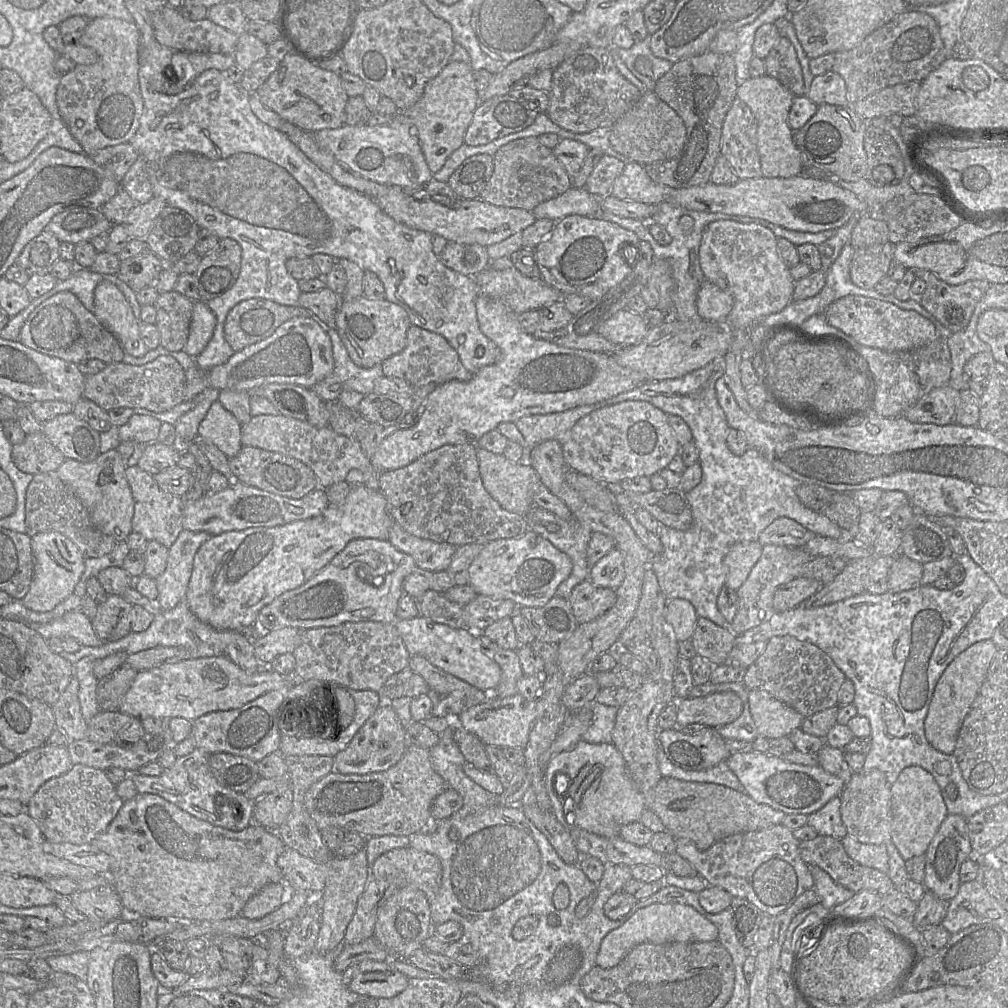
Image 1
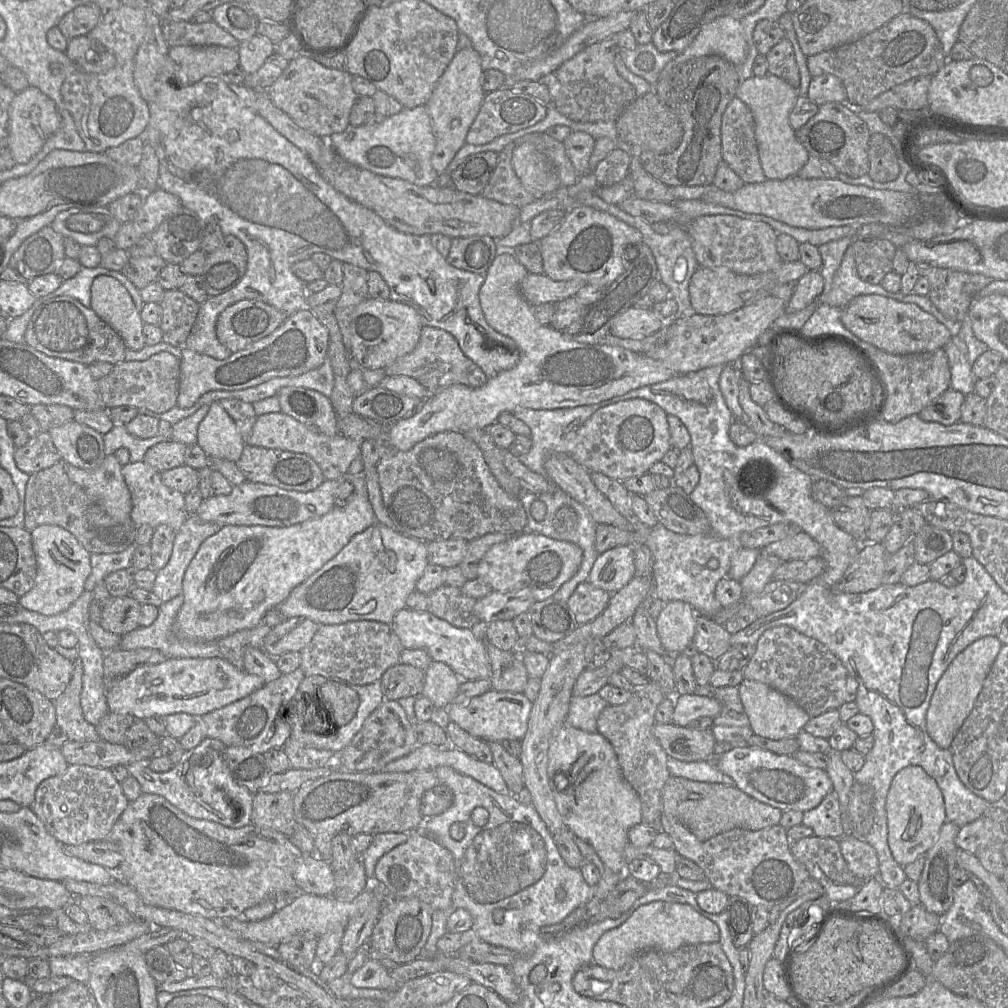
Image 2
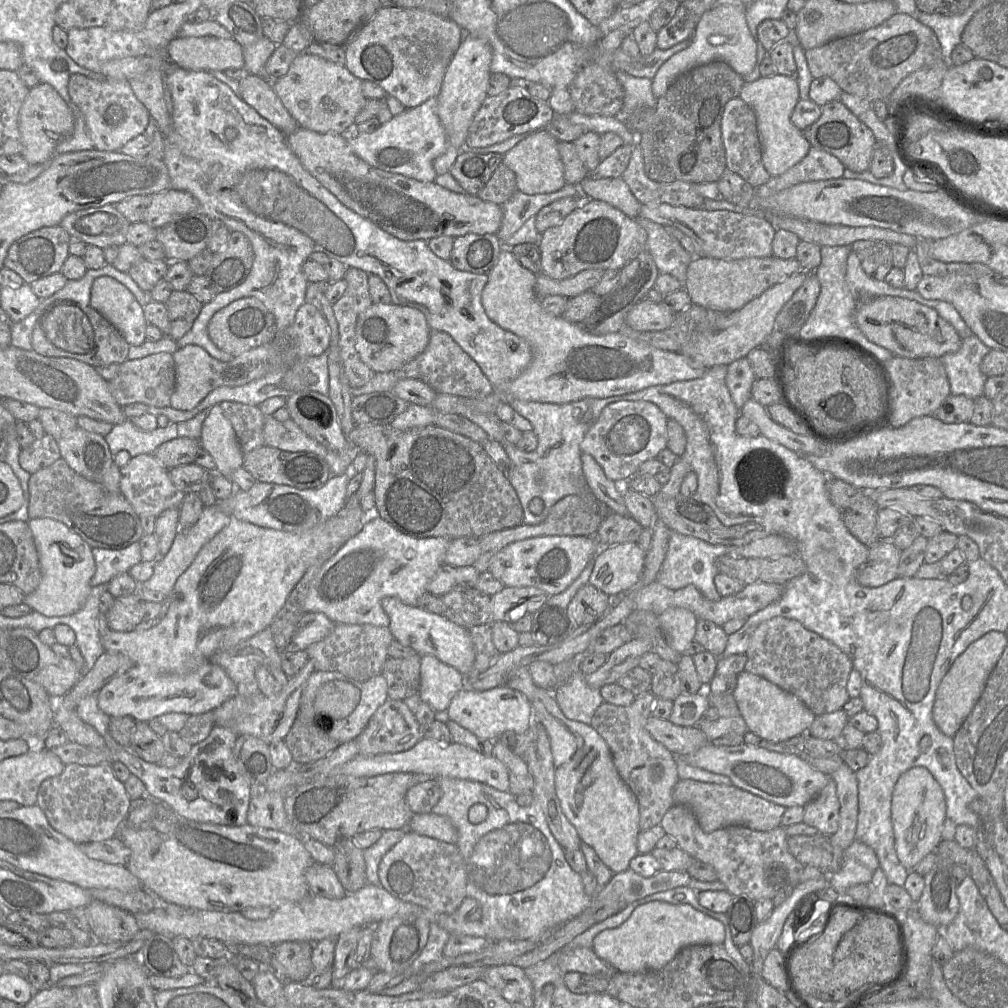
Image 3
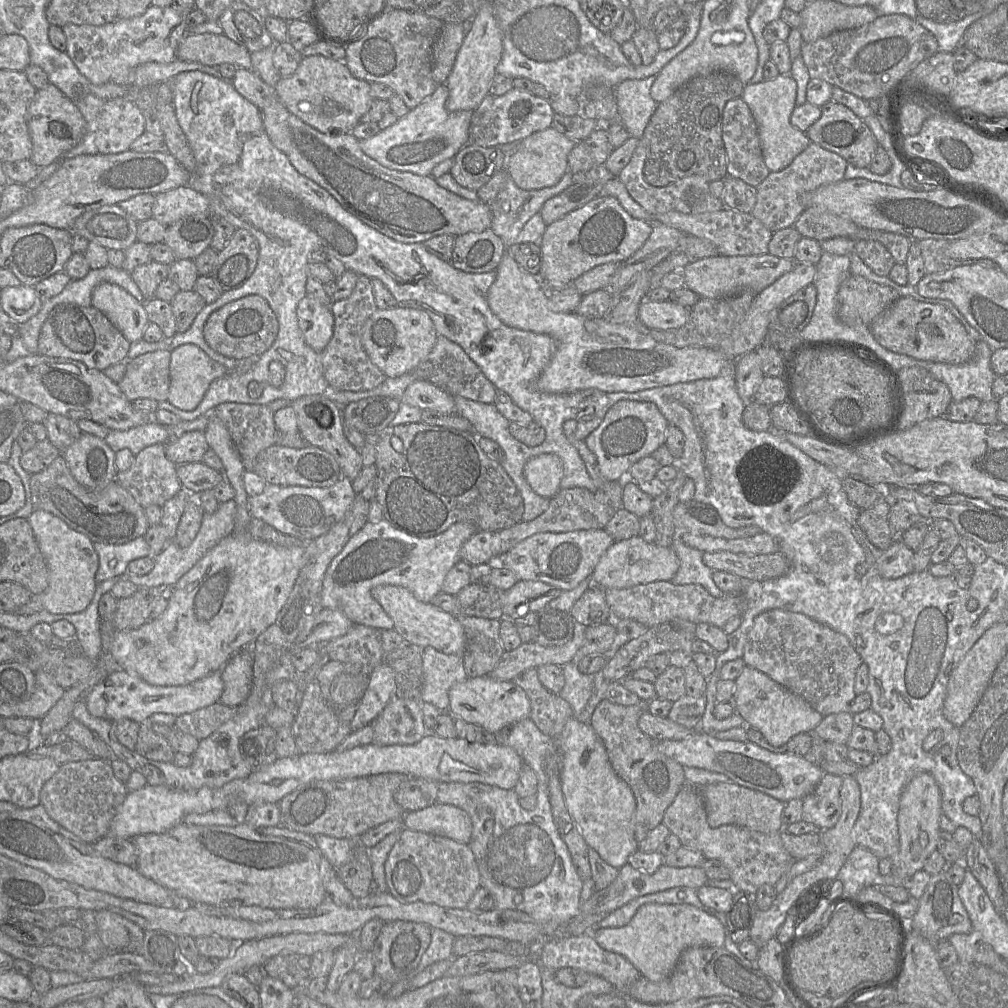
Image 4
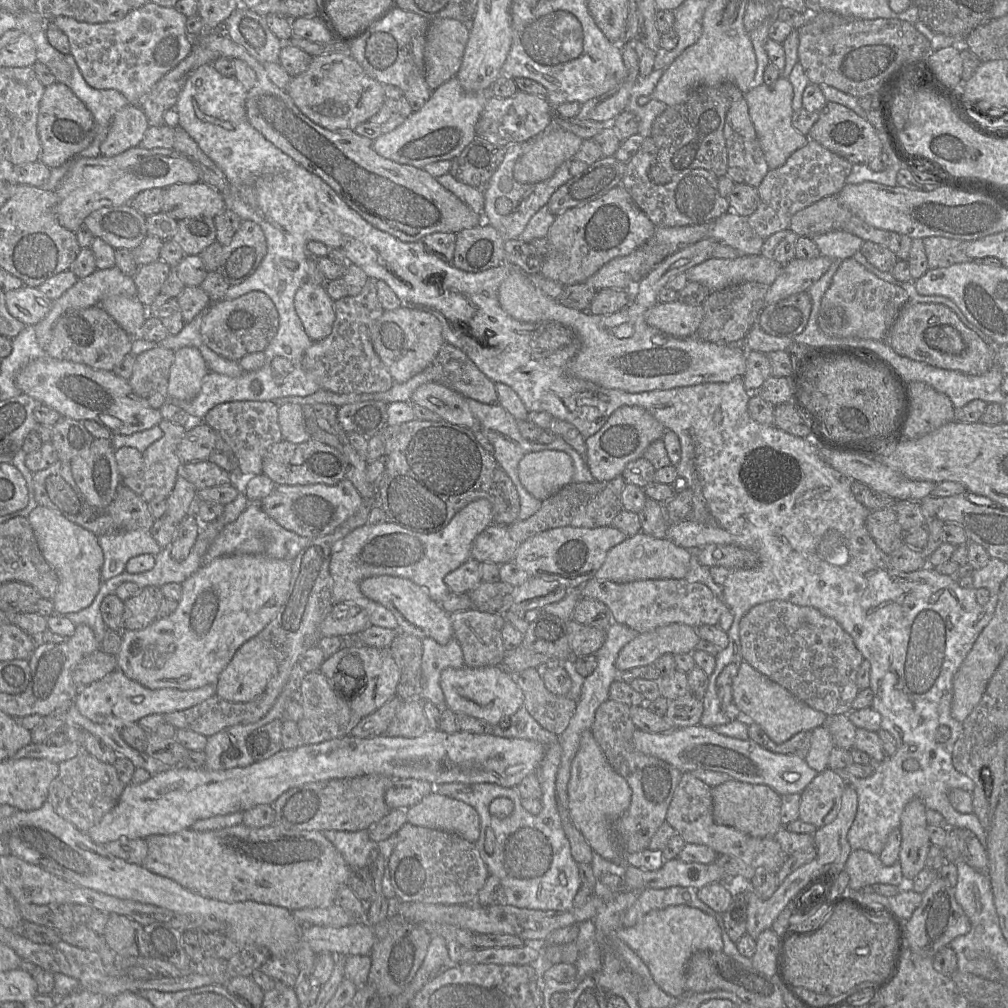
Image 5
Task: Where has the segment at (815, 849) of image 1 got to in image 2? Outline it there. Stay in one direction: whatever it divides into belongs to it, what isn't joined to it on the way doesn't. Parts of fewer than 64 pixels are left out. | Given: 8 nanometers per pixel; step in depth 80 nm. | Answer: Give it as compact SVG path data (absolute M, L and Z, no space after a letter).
M810 837L791 841L791 853L816 878L828 878L839 885L858 889L867 881L857 877L848 868L840 850L839 839Z

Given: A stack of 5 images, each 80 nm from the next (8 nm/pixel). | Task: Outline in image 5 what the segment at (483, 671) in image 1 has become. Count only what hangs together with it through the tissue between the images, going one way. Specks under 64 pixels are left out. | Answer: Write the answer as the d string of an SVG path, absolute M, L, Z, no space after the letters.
M389 575L374 576L364 579L360 583L360 590L365 597L383 605L394 615L399 625L398 632L416 636L420 640L429 637L441 645L454 637L450 614L443 610L440 603L431 599L425 587L411 580Z

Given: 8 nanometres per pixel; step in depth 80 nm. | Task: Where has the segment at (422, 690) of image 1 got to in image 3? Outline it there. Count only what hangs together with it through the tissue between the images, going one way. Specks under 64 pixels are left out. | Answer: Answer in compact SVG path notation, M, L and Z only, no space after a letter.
M416 653L407 658L389 657L386 660L382 674L387 682L389 699L404 700L419 695L421 657Z

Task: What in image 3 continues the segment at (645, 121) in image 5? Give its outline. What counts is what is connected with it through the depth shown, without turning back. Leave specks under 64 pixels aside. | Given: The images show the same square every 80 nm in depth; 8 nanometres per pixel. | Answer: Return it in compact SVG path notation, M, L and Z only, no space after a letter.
M615 71L619 83L624 89L623 106L620 117L625 122L633 112L641 108L655 108L657 99L652 93L652 80L631 76L623 71Z

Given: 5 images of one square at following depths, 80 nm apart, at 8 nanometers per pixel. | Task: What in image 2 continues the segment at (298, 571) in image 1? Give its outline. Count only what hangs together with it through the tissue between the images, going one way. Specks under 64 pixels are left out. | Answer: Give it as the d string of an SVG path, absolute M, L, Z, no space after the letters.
M353 494L325 515L289 527L225 525L200 546L183 578L184 604L173 625L178 638L213 641L262 623L268 610L283 602L297 586L335 557L356 534L376 523L368 498Z

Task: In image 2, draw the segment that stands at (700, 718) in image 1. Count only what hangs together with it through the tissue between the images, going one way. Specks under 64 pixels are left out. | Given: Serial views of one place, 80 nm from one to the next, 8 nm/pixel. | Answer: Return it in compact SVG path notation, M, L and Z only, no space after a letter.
M695 694L674 695L675 709L672 724L680 727L688 725L700 717L715 718L721 711L721 704L714 698Z

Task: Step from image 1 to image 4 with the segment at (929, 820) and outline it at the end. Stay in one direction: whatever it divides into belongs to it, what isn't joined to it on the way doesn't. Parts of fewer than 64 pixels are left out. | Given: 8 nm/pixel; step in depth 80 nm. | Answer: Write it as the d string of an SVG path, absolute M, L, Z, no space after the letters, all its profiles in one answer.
M929 773L915 775L905 787L899 802L898 832L899 856L905 866L908 878L923 869L926 859L937 849L939 819L942 814L942 798L940 788Z

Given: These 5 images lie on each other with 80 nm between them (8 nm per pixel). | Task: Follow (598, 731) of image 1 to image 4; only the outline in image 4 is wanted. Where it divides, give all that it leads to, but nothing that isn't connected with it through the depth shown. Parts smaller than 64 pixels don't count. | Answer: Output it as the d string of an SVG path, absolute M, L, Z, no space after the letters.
M575 662L562 667L565 685L559 696L567 701L573 709L573 717L578 716L585 708L593 691L593 675L582 674Z

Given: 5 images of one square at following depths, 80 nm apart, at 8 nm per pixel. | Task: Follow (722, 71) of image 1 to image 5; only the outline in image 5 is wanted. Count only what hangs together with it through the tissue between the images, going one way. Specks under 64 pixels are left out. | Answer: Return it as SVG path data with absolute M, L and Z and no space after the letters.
M725 82L715 86L699 86L678 105L667 107L653 122L651 138L657 154L650 165L649 178L656 184L667 184L684 170L705 169L717 177L726 175L727 150L724 124L727 111L744 93L734 84Z

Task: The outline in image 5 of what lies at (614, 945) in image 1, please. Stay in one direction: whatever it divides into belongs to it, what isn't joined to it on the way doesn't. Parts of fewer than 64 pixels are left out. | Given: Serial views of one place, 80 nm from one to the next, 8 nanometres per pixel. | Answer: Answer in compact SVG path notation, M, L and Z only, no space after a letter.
M686 905L652 910L636 925L617 930L616 936L642 959L655 983L664 992L675 997L686 994L685 970L693 954L723 950L721 930L716 919Z

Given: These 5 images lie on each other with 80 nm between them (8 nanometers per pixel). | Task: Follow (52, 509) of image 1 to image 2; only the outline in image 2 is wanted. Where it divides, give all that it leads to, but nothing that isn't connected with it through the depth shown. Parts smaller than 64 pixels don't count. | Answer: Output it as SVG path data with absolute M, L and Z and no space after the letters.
M59 461L49 468L31 474L26 488L24 528L32 532L35 528L44 524L60 526L73 534L90 554L118 553L135 544L137 527L132 522L131 517L125 520L117 520L110 516L79 485L70 480L66 467L67 464L64 461Z

